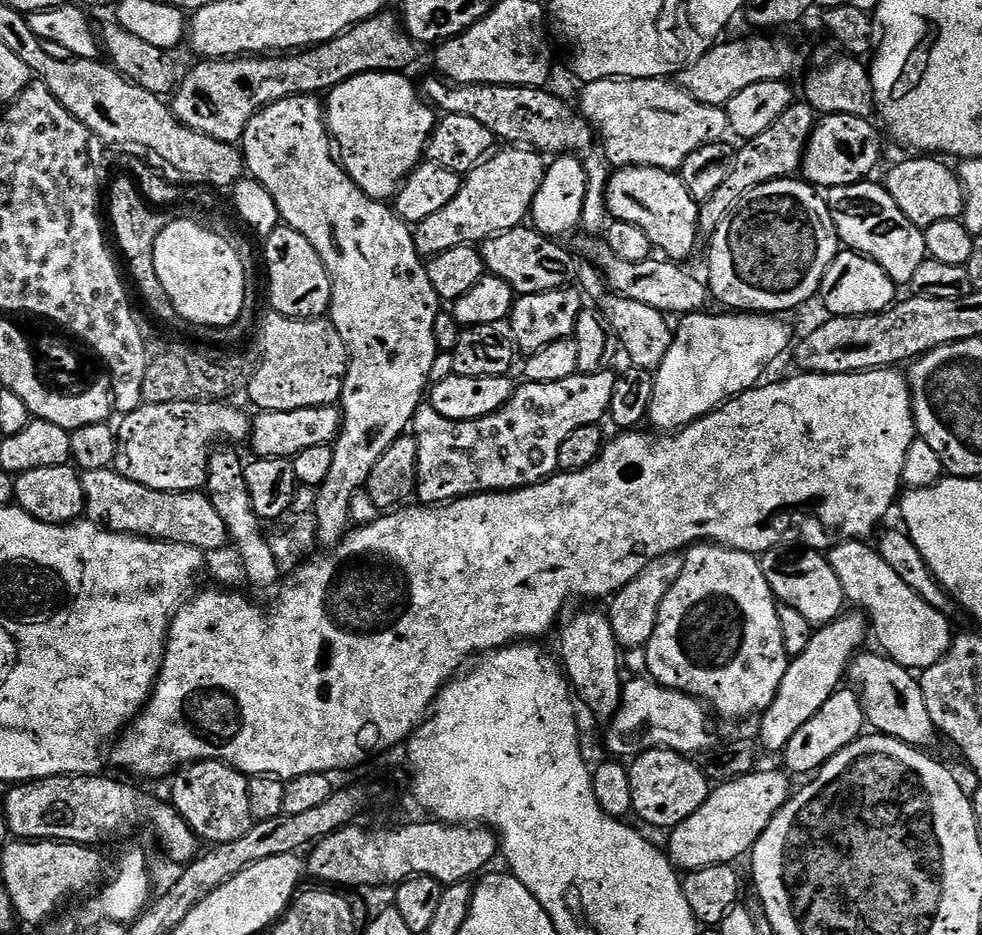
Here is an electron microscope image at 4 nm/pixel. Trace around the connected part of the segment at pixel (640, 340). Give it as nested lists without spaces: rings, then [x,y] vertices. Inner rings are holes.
[[[581,261],[577,265],[577,283],[585,297],[597,306],[604,317],[614,326],[617,341],[621,349],[628,354],[629,363],[636,368],[654,372],[660,367],[674,338],[674,330],[665,313],[654,310],[652,306],[643,305],[621,296],[620,293],[610,290],[603,273],[595,263]]]

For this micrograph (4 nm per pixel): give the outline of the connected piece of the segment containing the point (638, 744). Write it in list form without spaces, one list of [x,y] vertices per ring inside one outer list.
[[[651,678],[632,679],[636,680],[629,679],[624,685],[620,709],[607,725],[608,733],[604,736],[605,746],[616,755],[613,757],[635,758],[655,748],[696,754],[692,752],[704,752],[711,746],[712,736],[708,733],[709,709],[701,701],[685,692],[657,684]]]

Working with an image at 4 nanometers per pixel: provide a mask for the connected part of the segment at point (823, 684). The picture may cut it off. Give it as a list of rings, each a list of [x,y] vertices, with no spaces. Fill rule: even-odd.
[[[859,611],[850,612],[817,627],[810,638],[810,646],[806,646],[802,654],[789,659],[788,669],[782,678],[782,686],[778,686],[774,702],[758,720],[758,737],[769,753],[783,753],[790,738],[794,738],[794,734],[798,734],[798,730],[802,730],[802,726],[806,726],[806,722],[810,722],[810,718],[814,718],[814,714],[818,714],[818,710],[822,710],[822,706],[826,706],[826,702],[845,683],[852,661],[865,647],[864,639],[870,636],[869,621]]]

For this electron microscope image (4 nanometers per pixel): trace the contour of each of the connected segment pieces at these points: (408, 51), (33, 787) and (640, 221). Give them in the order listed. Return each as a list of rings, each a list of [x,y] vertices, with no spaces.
[[[385,10],[378,16],[371,16],[361,24],[348,28],[338,38],[315,44],[312,48],[287,54],[234,56],[230,60],[201,59],[196,62],[200,64],[183,73],[180,85],[171,97],[170,107],[172,113],[192,130],[198,130],[200,134],[206,134],[210,138],[218,138],[218,142],[239,145],[244,139],[244,128],[250,122],[250,118],[257,116],[260,109],[265,108],[267,104],[291,96],[327,94],[336,85],[363,72],[398,72],[407,69],[407,64],[412,60],[412,48],[414,49],[414,41],[408,35],[408,29],[404,27],[401,17],[397,13],[395,16],[392,10]]]
[[[105,774],[95,776],[55,776],[45,780],[31,780],[28,784],[13,784],[4,796],[2,814],[10,826],[12,836],[18,840],[62,840],[66,844],[99,845],[99,840],[108,840],[111,836],[124,836],[135,828],[149,828],[156,835],[164,852],[177,866],[183,866],[195,860],[202,851],[202,842],[190,830],[190,826],[180,817],[171,803],[155,800],[147,796],[140,788],[132,784],[123,784],[120,780],[111,780]]]
[[[650,166],[615,169],[608,178],[608,214],[612,220],[630,222],[646,230],[653,249],[660,251],[661,248],[664,251],[661,253],[673,262],[684,262],[696,248],[700,205],[675,171]]]

